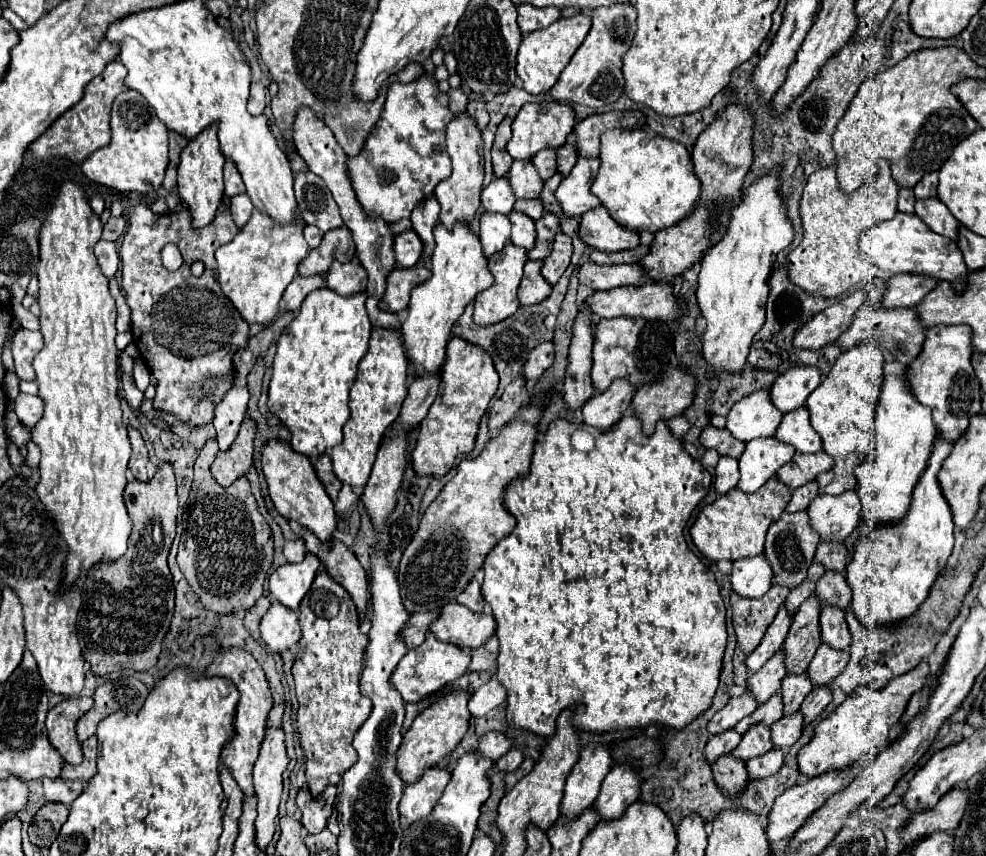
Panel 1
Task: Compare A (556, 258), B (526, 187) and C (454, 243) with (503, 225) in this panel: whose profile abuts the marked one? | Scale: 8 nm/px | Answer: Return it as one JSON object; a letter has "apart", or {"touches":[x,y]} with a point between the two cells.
{"A":"apart","B":"apart","C":{"touches":[482,246]}}

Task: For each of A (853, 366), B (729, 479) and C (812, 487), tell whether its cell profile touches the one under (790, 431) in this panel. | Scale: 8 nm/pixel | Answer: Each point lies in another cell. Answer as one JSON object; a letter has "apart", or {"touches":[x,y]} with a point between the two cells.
{"A":{"touches":[814,428]},"B":"apart","C":"apart"}

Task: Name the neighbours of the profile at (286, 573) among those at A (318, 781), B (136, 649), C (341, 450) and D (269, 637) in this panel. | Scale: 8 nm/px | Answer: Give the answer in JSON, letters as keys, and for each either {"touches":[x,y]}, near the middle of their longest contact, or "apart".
{"A":{"touches":[308,590]},"B":"apart","C":"apart","D":{"touches":[285,606]}}

